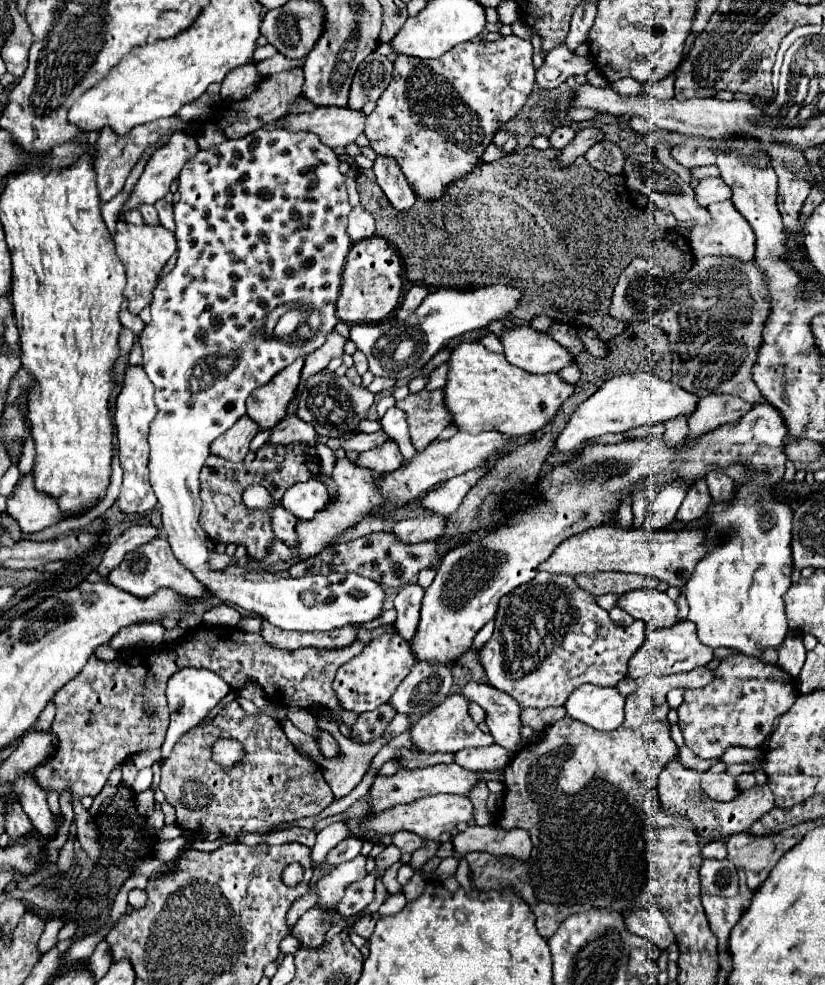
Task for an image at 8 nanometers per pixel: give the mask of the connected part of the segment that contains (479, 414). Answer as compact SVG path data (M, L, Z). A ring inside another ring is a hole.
M479 342L461 344L453 350L451 372L445 386L447 408L453 412L453 422L459 432L503 432L513 438L533 436L547 426L559 412L561 404L573 394L573 384L567 384L559 374L531 374L507 362L503 354L489 352Z

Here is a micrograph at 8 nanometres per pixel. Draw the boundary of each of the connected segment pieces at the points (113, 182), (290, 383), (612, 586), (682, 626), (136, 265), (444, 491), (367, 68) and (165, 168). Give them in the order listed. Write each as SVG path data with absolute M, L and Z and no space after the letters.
M167 118L167 120L155 120L151 124L143 124L139 128L135 128L135 132L127 134L127 136L117 136L113 134L111 130L103 130L97 138L97 158L95 158L95 174L97 174L97 188L99 188L99 198L101 202L109 202L113 196L117 196L123 186L125 186L125 180L131 172L131 168L137 164L137 160L141 158L143 150L151 144L155 144L161 134L167 134L171 128L179 128L179 130L185 130L189 124L181 124L177 122L177 118Z
M297 358L289 368L247 398L247 416L259 426L259 430L269 430L287 416L287 404L291 404L297 394L301 368L303 358Z
M595 572L579 574L573 578L575 584L593 596L601 594L625 594L637 588L655 588L659 582L653 576L643 574L623 574L623 572Z
M681 620L671 628L651 630L647 628L647 636L643 646L635 652L635 656L629 662L629 676L641 678L641 676L669 676L679 672L691 672L697 666L705 666L713 660L713 648L701 644L697 640L695 624L691 620Z
M117 222L117 234L115 234L115 250L119 256L119 262L125 266L127 286L125 286L125 298L129 302L129 312L139 314L145 306L153 300L153 290L157 286L159 274L171 254L177 250L175 246L175 234L165 230L163 226L133 226L129 222Z
M475 468L471 472L459 474L447 482L443 482L441 486L429 490L427 494L423 494L419 498L419 506L431 514L437 516L447 516L451 512L455 512L461 504L461 500L465 498L465 494L477 484L477 480L481 478L481 468Z
M377 50L371 52L363 64L359 64L359 72L353 76L349 108L361 110L367 102L375 102L391 82L393 60L381 56Z
M175 132L175 134L171 136L169 144L163 146L163 148L159 148L159 150L155 150L155 154L149 158L149 162L147 162L141 178L137 180L133 192L129 194L127 202L121 206L119 220L123 220L123 212L125 212L125 210L135 210L135 208L139 208L141 204L155 204L157 200L161 200L161 198L169 192L169 186L171 186L171 182L179 176L181 168L183 168L197 152L199 152L199 146L197 146L197 140L195 140L193 134Z

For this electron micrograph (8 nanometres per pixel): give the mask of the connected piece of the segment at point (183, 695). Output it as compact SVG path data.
M181 668L177 674L171 676L169 684L167 684L167 700L169 700L169 710L171 710L171 724L165 736L165 742L161 746L161 760L165 760L175 742L191 728L195 728L197 724L201 724L211 710L229 694L229 686L223 682L223 678L219 678L215 672L205 670L205 668Z

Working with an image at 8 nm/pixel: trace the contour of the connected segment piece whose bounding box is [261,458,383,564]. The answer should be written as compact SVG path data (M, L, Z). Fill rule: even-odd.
M339 458L337 464L335 464L335 470L333 470L333 482L337 486L337 496L331 500L329 508L327 510L321 510L315 514L313 520L299 520L297 522L297 536L299 536L299 546L297 548L287 548L283 542L275 540L273 544L273 552L269 556L265 556L261 562L263 564L273 564L273 562L279 562L279 560L289 560L289 558L309 558L309 556L315 556L319 554L321 550L327 548L327 544L331 540L335 540L339 534L343 534L349 526L353 526L355 522L367 518L369 514L373 514L379 504L383 502L383 498L379 496L379 492L375 490L375 482L381 480L383 474L375 474L367 468L359 468L355 462L351 462L349 458Z

